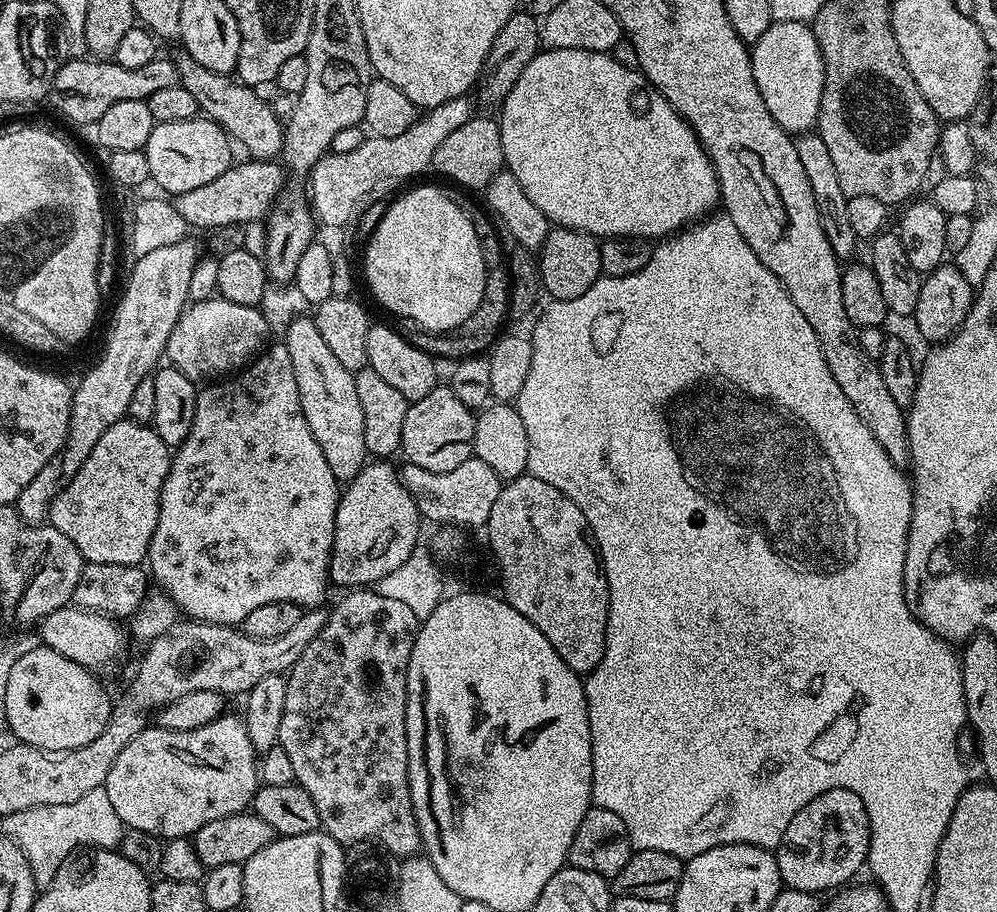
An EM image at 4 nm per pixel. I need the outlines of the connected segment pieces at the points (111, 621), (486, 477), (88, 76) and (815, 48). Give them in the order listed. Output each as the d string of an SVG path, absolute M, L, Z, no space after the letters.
M65 606L54 610L54 614L39 621L38 636L43 647L53 648L58 654L78 662L86 669L101 670L100 668L106 667L107 664L114 663L128 648L129 637L126 635L125 625L123 628L120 624L123 623L119 619L105 616L103 612L90 612L87 608Z
M473 458L445 472L422 470L422 466L410 463L405 463L403 467L399 469L400 481L406 490L410 490L425 521L433 520L436 526L463 526L465 529L475 524L487 525L490 510L494 510L494 502L498 502L502 481L494 470L490 470L490 466L486 466L486 462Z
M68 58L56 72L50 101L66 119L92 126L98 118L102 118L102 114L106 114L106 110L110 110L110 106L114 106L114 102L148 100L154 90L166 90L179 82L180 75L172 58L158 58L134 70L126 70L126 66L118 66L104 58Z
M775 21L751 45L750 51L754 82L758 82L762 102L774 114L774 122L789 134L807 133L819 121L824 89L824 59L811 23Z

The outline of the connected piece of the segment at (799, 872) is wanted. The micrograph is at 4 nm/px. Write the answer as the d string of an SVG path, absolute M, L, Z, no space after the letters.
M845 788L826 790L826 794L818 794L814 802L806 802L790 826L786 826L786 834L782 834L782 842L774 850L780 879L794 890L821 894L831 893L848 880L860 867L865 867L872 847L872 828L868 825L866 806L862 806L862 798Z

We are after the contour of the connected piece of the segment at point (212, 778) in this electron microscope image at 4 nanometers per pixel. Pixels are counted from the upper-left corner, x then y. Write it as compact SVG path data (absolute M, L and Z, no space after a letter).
M225 714L212 720L198 730L166 730L159 726L149 726L138 733L114 758L110 774L106 774L104 789L118 813L125 829L142 830L151 836L159 836L161 841L191 837L206 822L233 816L245 811L252 803L258 787L258 753L246 734L246 726L239 715Z

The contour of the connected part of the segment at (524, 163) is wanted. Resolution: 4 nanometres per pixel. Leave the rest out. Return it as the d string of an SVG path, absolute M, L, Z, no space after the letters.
M553 48L537 52L536 57L522 70L518 82L510 90L503 104L499 105L498 123L504 163L507 171L518 178L522 190L526 190L526 198L546 214L553 225L562 228L573 228L597 238L639 238L649 242L659 241L680 231L681 228L707 217L712 208L721 203L720 183L712 160L704 153L704 147L694 134L694 130L685 122L680 113L662 98L662 94L644 77L643 72L622 66L607 52L591 52L590 50L554 50Z

